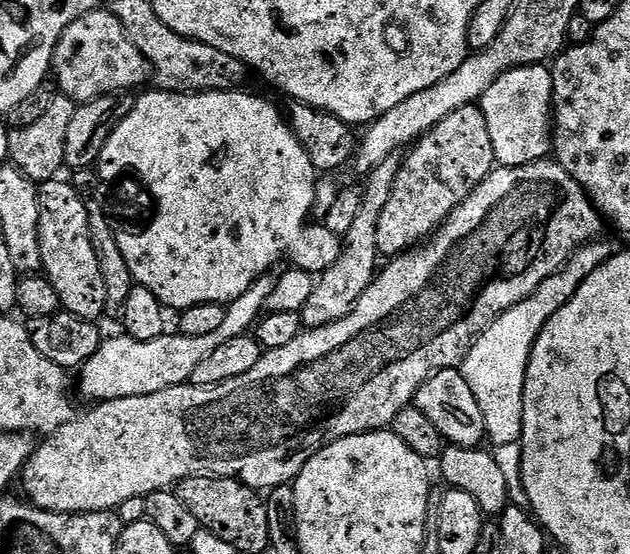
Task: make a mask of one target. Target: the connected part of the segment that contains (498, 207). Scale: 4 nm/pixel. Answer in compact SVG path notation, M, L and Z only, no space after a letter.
M543 160L539 162L529 163L527 166L520 167L508 167L503 166L501 168L495 168L486 179L482 181L471 192L469 196L464 200L464 204L460 204L455 210L450 213L448 220L437 230L434 234L430 235L428 241L405 253L400 254L389 259L390 262L381 267L375 273L372 284L364 292L364 296L360 296L360 300L356 300L356 304L352 308L352 312L348 312L348 316L344 316L340 320L336 320L332 324L327 326L315 326L313 328L303 329L302 332L296 336L290 344L285 345L282 348L276 348L275 350L266 350L262 355L260 364L256 364L256 368L252 368L249 372L244 372L244 376L236 376L236 380L228 380L224 384L219 386L192 386L189 384L183 384L180 386L173 386L172 388L164 388L160 392L152 392L151 394L145 394L144 396L128 396L127 398L117 398L111 402L100 402L97 403L86 415L75 417L73 422L64 424L60 429L52 435L49 435L36 449L31 453L30 461L26 463L20 475L20 483L26 489L25 497L29 499L33 505L37 506L40 510L47 510L48 512L56 512L57 514L91 514L92 512L100 512L101 510L112 510L117 511L118 507L124 504L126 500L132 499L132 497L146 497L148 494L156 493L158 491L169 491L175 484L184 481L186 478L201 478L203 476L209 476L211 478L236 478L239 482L243 482L245 486L250 486L253 490L259 492L269 492L276 486L284 486L293 483L294 479L298 477L298 473L304 468L304 464L308 460L312 460L312 456L316 456L316 452L320 452L328 444L332 444L336 440L341 438L347 438L353 434L367 434L369 430L385 430L391 425L394 417L401 412L402 409L409 407L413 403L414 395L417 393L424 383L429 380L434 374L444 369L452 369L454 367L461 367L462 361L466 359L466 354L469 352L474 341L482 335L488 327L496 321L504 312L508 312L508 308L512 308L516 304L520 304L520 300L528 300L528 296L532 296L532 292L536 292L536 288L540 288L540 284L544 284L544 280L548 280L548 276L552 276L557 270L562 269L567 262L570 261L571 256L574 255L574 251L583 244L589 244L599 237L598 234L604 227L604 219L601 214L598 213L598 207L594 205L589 194L583 190L582 185L577 182L569 174L563 166L558 165L557 161L554 160Z

